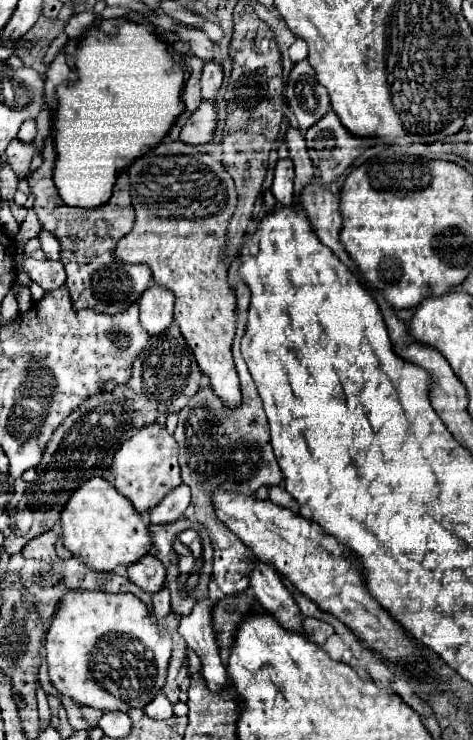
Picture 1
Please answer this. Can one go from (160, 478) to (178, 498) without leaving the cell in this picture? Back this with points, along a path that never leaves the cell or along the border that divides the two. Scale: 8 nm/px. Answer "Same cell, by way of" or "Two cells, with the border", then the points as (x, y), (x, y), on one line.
Two cells, with the border (147, 517), (148, 512), (168, 496), (175, 487), (181, 485), (182, 482)

